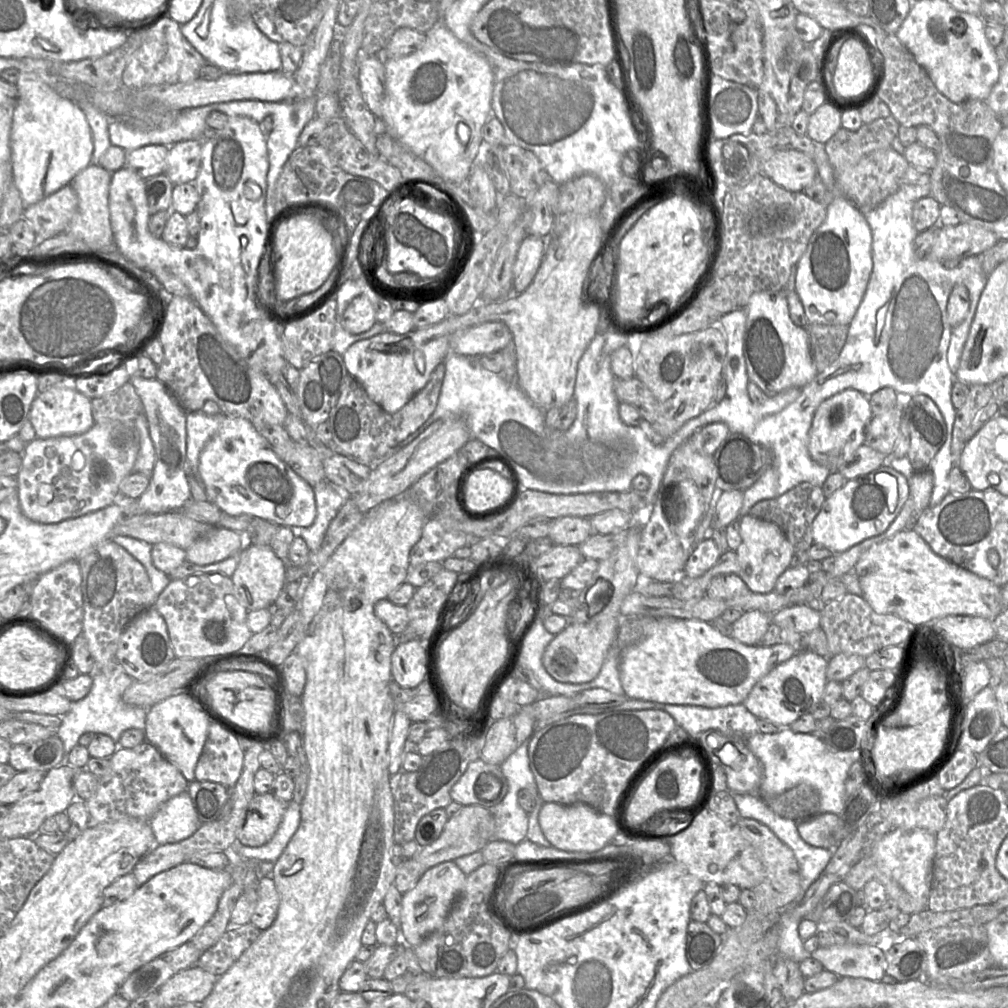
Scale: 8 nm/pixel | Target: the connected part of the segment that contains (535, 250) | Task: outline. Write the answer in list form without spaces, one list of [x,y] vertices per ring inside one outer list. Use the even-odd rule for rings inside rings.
[[[526,235],[517,251],[513,265],[512,290],[520,294],[531,284],[544,256],[546,239]]]

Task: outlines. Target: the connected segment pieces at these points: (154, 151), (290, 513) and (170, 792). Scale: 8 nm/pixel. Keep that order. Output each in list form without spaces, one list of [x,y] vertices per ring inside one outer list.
[[[146,145],[127,152],[124,167],[136,171],[144,179],[165,174],[169,147]]]
[[[225,417],[217,433],[200,453],[197,477],[205,489],[207,500],[229,515],[252,515],[287,527],[306,528],[315,521],[316,501],[313,487],[275,454],[267,440],[245,418]]]
[[[144,741],[133,748],[118,747],[110,757],[110,762],[110,773],[98,778],[99,785],[97,790],[90,798],[84,801],[89,812],[88,827],[102,822],[117,821],[122,818],[149,820],[163,803],[187,790],[189,782],[179,769],[148,741]]]

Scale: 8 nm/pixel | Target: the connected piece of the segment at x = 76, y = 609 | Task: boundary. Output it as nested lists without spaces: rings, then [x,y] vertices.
[[[71,560],[42,574],[36,581],[29,597],[32,612],[27,615],[48,635],[66,648],[82,633],[83,596],[82,573],[78,561]]]

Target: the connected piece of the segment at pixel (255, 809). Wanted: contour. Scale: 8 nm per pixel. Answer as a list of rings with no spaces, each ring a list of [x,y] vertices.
[[[270,792],[256,794],[248,805],[243,824],[237,832],[237,840],[251,847],[269,842],[282,821],[287,803]]]

